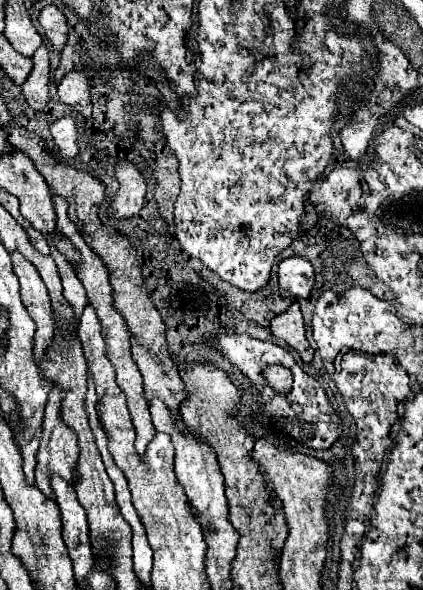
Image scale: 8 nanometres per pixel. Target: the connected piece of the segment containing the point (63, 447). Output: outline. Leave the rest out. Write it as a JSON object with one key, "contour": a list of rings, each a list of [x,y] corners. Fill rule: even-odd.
{"contour":[[[54,387],[48,395],[48,405],[46,405],[46,415],[44,415],[44,423],[42,423],[42,437],[40,437],[40,449],[38,449],[38,465],[36,465],[36,487],[50,499],[56,501],[56,495],[52,495],[52,487],[50,487],[50,477],[52,475],[60,475],[64,481],[72,483],[72,475],[74,475],[74,465],[78,461],[78,443],[76,443],[76,435],[72,435],[72,431],[62,423],[60,419],[60,389]]]}

